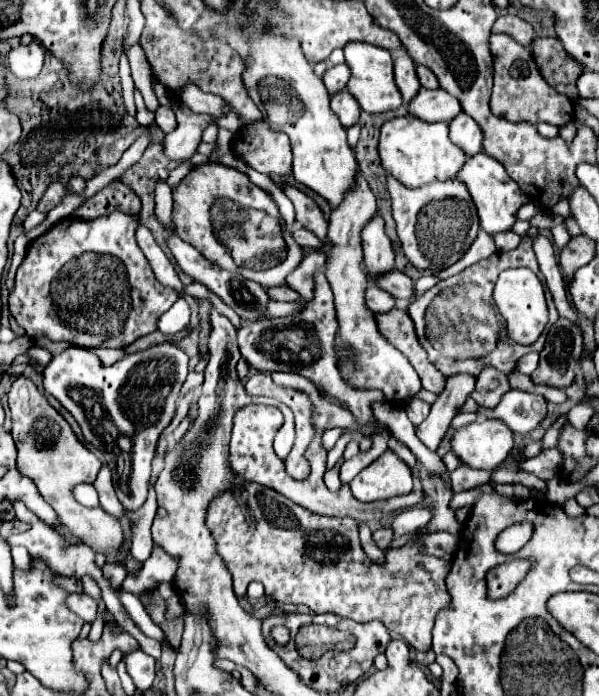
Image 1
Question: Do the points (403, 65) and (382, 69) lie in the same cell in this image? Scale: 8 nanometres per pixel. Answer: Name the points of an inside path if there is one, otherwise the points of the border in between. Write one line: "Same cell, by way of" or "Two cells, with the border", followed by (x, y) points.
Two cells, with the border (395, 56), (393, 59), (394, 78), (396, 86), (398, 86), (400, 92), (402, 93), (404, 107)

